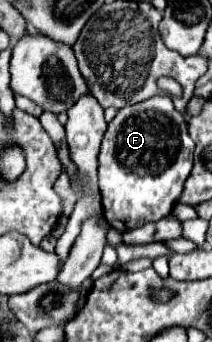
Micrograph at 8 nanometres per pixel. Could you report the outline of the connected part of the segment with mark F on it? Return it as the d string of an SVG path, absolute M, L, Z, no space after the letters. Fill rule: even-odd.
M153 96L139 104L121 108L107 126L99 154L99 188L103 196L103 216L109 226L123 234L127 230L135 230L147 222L157 222L167 216L173 210L193 168L193 150L195 142L187 132L187 122L183 114L175 110L169 96Z

